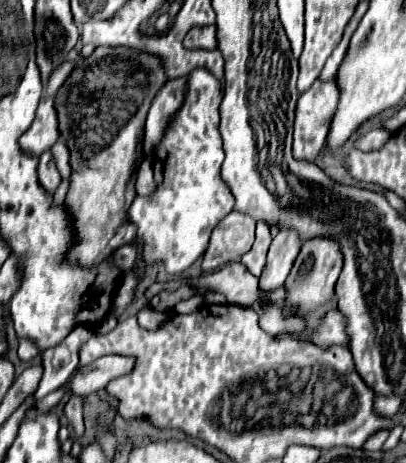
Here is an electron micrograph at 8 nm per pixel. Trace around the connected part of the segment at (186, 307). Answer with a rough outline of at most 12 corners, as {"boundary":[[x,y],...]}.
{"boundary":[[199,295],[179,301],[175,313],[195,311],[203,299]]}

